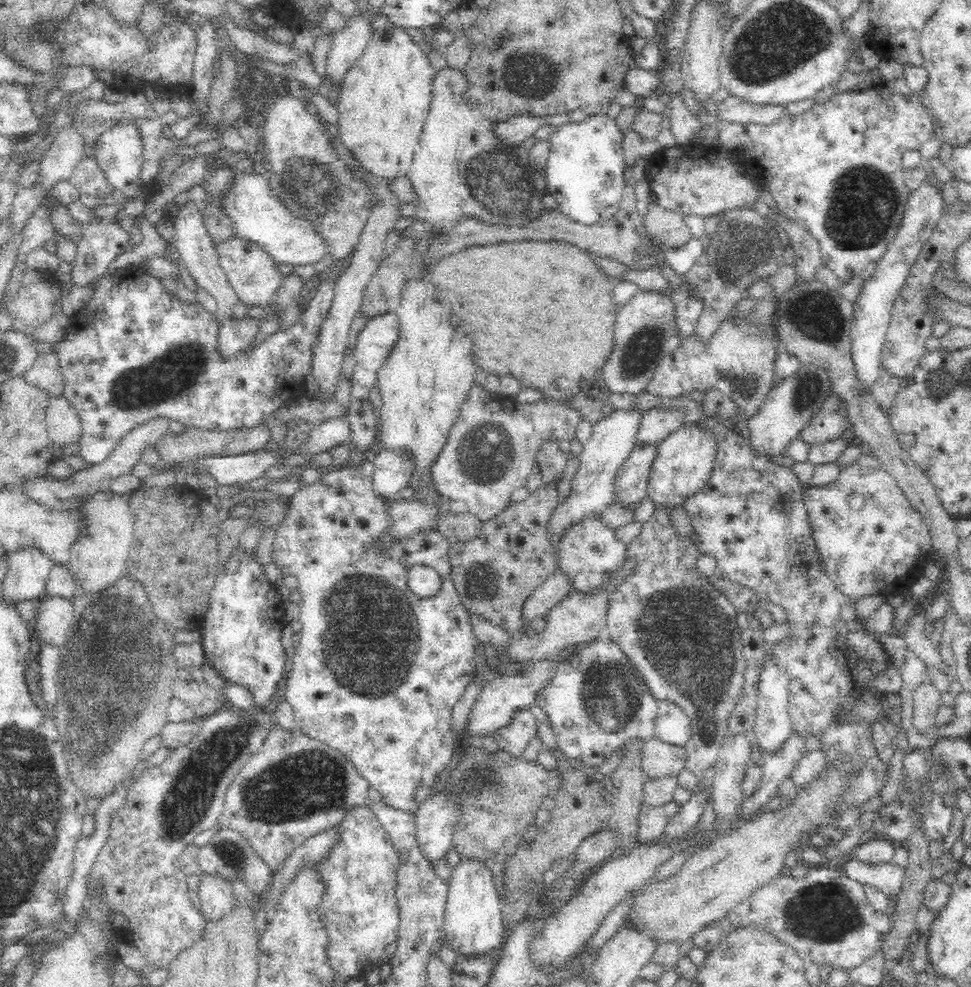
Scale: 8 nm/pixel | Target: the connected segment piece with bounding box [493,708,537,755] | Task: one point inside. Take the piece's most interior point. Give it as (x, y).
(515, 736)

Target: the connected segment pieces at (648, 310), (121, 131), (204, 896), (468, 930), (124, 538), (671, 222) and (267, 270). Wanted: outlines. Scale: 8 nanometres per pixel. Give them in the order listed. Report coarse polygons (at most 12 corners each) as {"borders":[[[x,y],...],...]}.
{"borders":[[[637,292],[600,366],[610,395],[646,393],[682,338],[673,302]],[[124,120],[105,130],[94,160],[128,197],[144,188],[143,151]],[[200,874],[202,914],[226,914],[234,890],[220,874]],[[462,860],[446,881],[443,939],[458,960],[503,956],[494,879]],[[127,496],[84,504],[91,528],[69,549],[77,595],[116,584],[134,540]],[[654,198],[641,217],[646,236],[665,248],[691,239],[683,214]],[[230,236],[214,250],[237,300],[269,301],[283,275],[257,244]]]}

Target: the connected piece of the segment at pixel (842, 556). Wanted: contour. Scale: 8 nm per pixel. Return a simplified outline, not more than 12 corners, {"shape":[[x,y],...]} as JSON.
{"shape":[[862,455],[804,494],[838,589],[888,596],[933,532]]}

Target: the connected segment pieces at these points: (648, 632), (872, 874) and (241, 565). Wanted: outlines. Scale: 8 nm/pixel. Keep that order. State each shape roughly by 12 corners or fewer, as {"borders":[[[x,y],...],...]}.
{"borders":[[[656,508],[609,638],[691,720],[691,790],[742,690],[734,608]],[[849,856],[843,868],[891,898],[902,891],[905,870],[893,861],[867,866]],[[240,549],[210,590],[206,662],[272,704],[284,600]]]}

